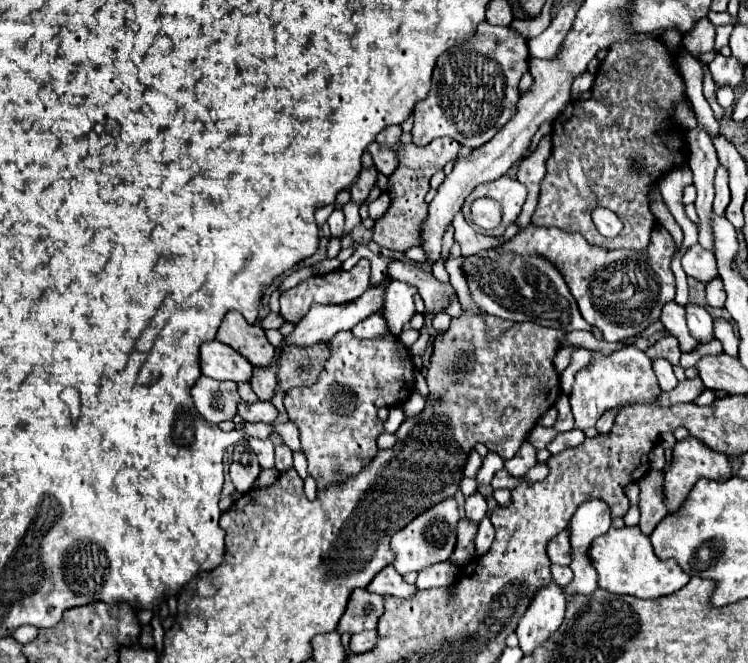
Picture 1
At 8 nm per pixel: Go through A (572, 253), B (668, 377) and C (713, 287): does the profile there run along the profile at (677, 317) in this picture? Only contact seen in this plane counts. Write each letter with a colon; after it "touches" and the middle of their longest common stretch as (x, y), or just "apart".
A: touches (662, 307)
B: apart
C: apart

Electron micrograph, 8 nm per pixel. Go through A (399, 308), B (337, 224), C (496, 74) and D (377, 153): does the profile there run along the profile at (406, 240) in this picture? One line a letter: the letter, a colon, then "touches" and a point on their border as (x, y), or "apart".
A: apart
B: apart
C: touches (435, 138)
D: touches (397, 162)

